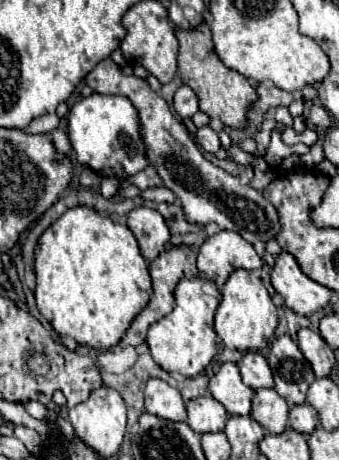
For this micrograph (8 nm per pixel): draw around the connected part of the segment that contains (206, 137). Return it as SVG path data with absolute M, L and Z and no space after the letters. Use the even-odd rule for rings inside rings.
M203 126L197 130L197 142L203 146L203 150L215 154L219 148L221 148L221 142L219 142L219 136L213 128L209 126Z

